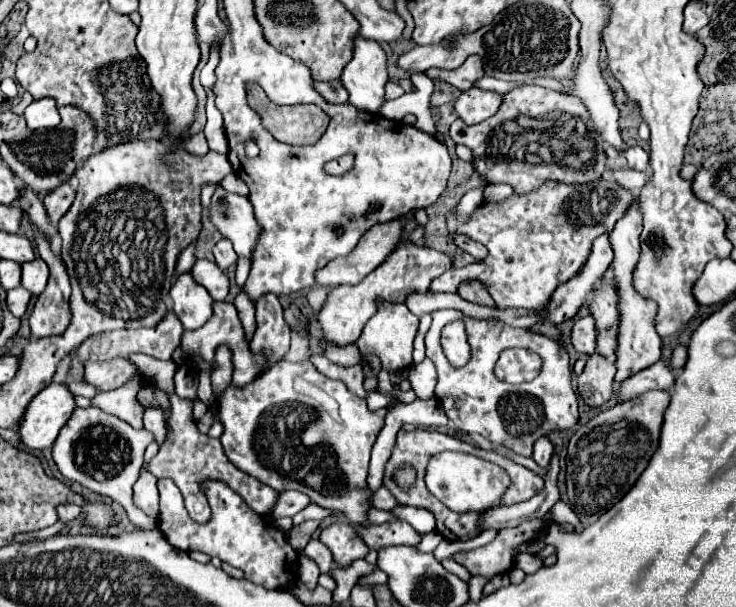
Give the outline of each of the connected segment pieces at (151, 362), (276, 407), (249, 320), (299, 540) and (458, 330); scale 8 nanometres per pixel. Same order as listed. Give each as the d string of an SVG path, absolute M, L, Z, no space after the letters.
M130 354L130 360L138 366L138 370L152 380L152 384L166 394L174 394L174 372L176 364L172 360L164 362L146 354Z
M280 360L270 370L266 370L258 380L236 388L230 386L222 392L222 406L218 406L218 418L224 424L222 446L228 460L244 470L246 474L258 478L260 482L272 486L274 490L298 490L306 494L314 504L340 512L354 526L368 526L368 510L372 508L372 492L368 490L368 462L370 450L384 428L386 410L368 410L366 400L348 390L340 380L326 378L320 374L310 360L286 362Z
M240 292L234 300L234 306L238 310L238 316L242 320L242 326L244 326L244 332L246 332L246 338L250 340L254 336L254 330L256 330L256 318L254 318L254 304L248 300L248 296L244 292Z
M308 520L308 522L304 522L304 524L294 526L294 528L288 532L290 546L294 546L294 550L302 550L302 548L308 544L308 540L312 538L312 534L318 530L318 526L320 526L320 522L316 522L316 520Z
M452 322L450 326L446 326L446 330L442 332L442 348L446 358L450 358L452 366L464 366L468 362L468 354L470 354L470 346L466 342L466 334L464 334L464 326L462 322Z

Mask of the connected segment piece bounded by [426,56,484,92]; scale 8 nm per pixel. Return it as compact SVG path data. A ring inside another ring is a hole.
M470 56L458 70L446 72L446 70L438 68L430 68L426 70L426 74L430 74L430 78L444 80L444 82L448 82L454 88L464 92L464 90L470 90L484 76L484 66L482 66L480 56Z

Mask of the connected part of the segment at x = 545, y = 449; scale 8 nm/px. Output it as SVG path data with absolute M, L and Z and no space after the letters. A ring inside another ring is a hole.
M540 438L540 440L534 444L534 456L532 456L532 458L536 460L538 466L548 468L552 456L554 456L554 446L552 446L552 442L550 442L548 438Z

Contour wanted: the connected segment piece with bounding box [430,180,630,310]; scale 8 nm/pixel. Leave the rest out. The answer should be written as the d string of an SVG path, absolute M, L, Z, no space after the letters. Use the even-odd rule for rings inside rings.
M610 180L568 186L544 182L528 194L514 192L500 204L480 204L466 222L460 222L454 210L450 210L446 214L448 232L482 242L488 248L488 256L476 264L444 272L432 282L430 290L456 292L462 282L478 280L486 286L498 308L542 310L556 286L580 272L590 256L594 238L614 228L618 218L622 218L622 210L626 210L626 202L630 202L630 192Z

